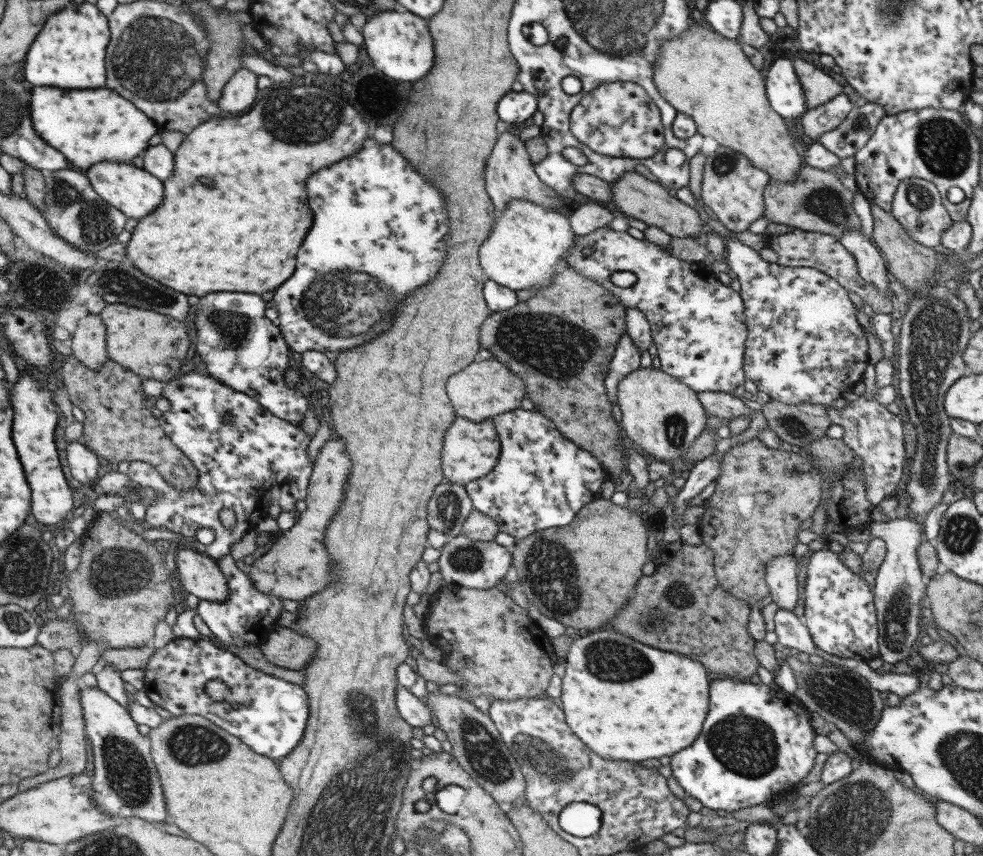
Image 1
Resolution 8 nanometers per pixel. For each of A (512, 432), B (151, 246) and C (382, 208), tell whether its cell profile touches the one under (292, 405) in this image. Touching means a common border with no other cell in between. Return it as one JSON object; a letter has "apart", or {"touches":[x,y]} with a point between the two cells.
{"A":"apart","B":{"touches":[230,291]},"C":{"touches":[282,338]}}

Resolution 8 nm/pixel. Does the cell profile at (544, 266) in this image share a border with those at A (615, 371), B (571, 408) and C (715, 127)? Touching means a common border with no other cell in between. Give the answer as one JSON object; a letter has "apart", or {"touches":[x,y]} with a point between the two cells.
{"A":"apart","B":{"touches":[550,279]},"C":"apart"}

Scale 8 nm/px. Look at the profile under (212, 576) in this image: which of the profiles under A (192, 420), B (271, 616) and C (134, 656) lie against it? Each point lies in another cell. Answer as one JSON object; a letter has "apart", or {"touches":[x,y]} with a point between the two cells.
{"A":{"touches":[206,554]},"B":{"touches":[225,584]},"C":"apart"}

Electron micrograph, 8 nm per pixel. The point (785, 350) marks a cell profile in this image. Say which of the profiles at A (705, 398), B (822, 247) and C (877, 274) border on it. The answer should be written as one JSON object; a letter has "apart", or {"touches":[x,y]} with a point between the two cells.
{"A":"apart","B":{"touches":[814,269]},"C":"apart"}

